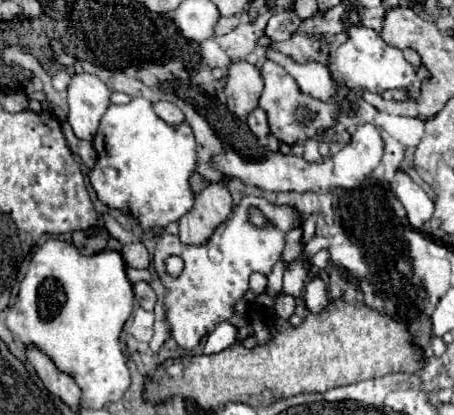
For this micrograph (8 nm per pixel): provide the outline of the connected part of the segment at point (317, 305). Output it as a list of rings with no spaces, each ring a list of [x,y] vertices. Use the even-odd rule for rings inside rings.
[[[315,276],[311,278],[311,282],[305,286],[305,306],[313,312],[313,314],[321,314],[329,304],[331,304],[331,298],[329,298],[329,290],[327,290],[327,284]]]

